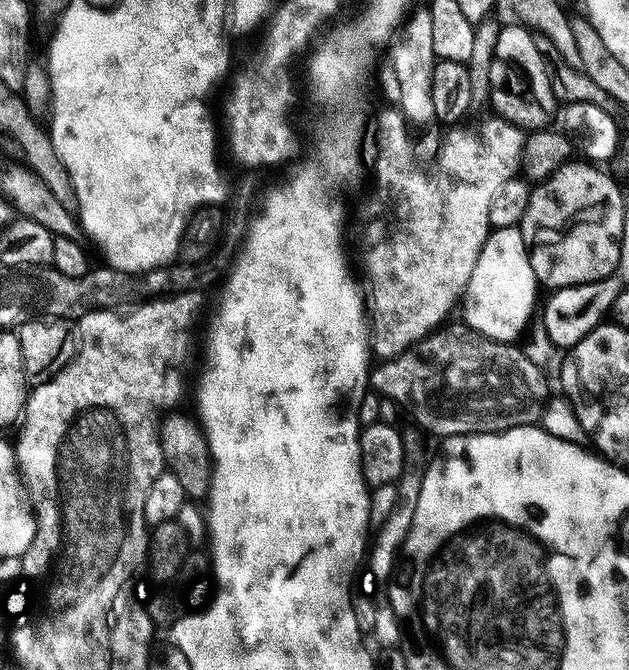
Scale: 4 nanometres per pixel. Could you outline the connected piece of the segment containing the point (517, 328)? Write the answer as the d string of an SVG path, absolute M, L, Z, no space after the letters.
M519 227L492 228L489 231L486 242L482 246L482 254L478 254L474 274L470 274L468 289L462 297L463 323L472 331L480 333L481 336L489 336L492 340L519 341L519 336L523 334L524 327L527 326L528 319L536 308L536 291L538 291L536 275L530 266L529 251Z

